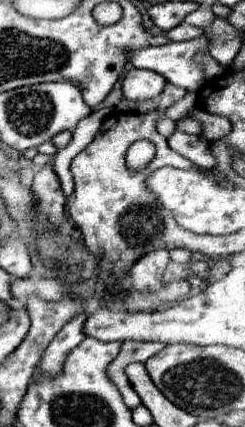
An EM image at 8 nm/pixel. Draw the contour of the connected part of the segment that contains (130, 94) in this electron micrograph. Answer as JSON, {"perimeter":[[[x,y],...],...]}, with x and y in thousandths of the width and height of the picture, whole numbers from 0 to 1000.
{"perimeter":[[[535,162],[502,190],[502,222],[527,237],[641,232],[673,208],[665,176],[592,162]]]}

